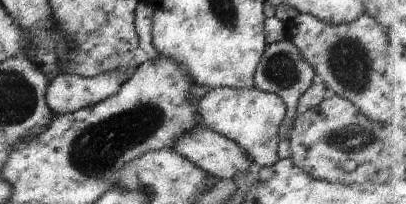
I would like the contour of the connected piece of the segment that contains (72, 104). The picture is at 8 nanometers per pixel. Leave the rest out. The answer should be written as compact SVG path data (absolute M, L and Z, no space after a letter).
M118 72L96 77L59 73L45 89L45 100L53 114L74 113L113 96L128 78Z

